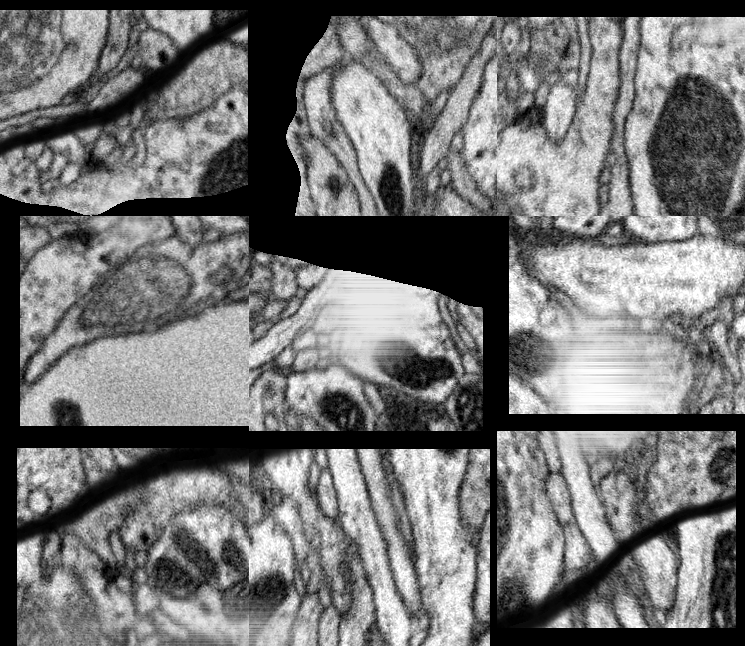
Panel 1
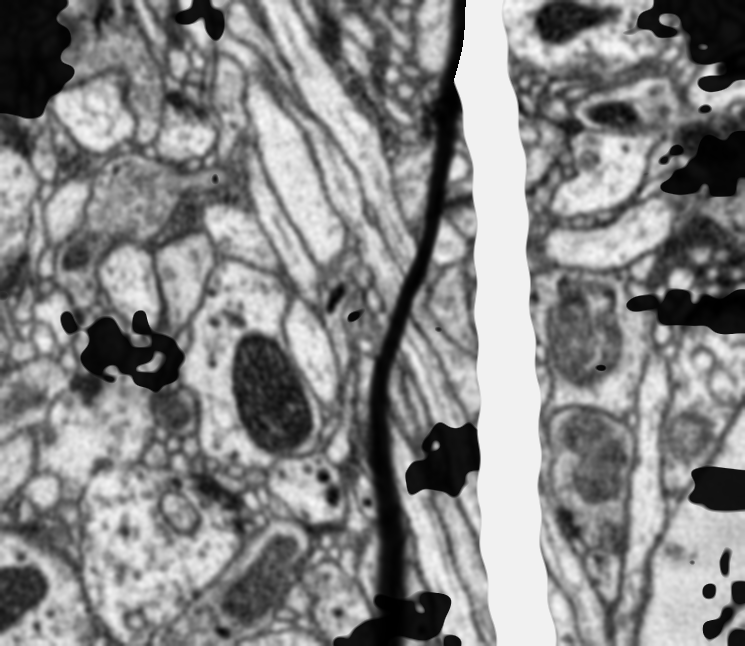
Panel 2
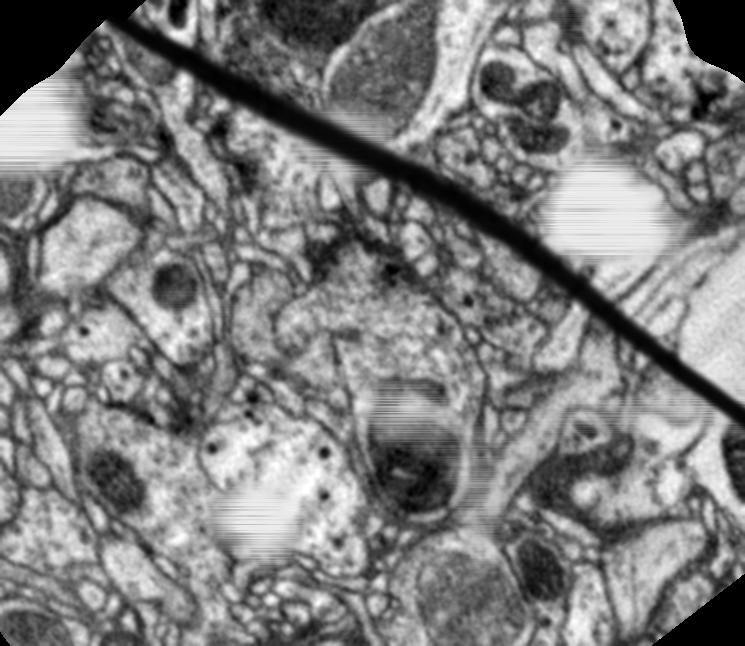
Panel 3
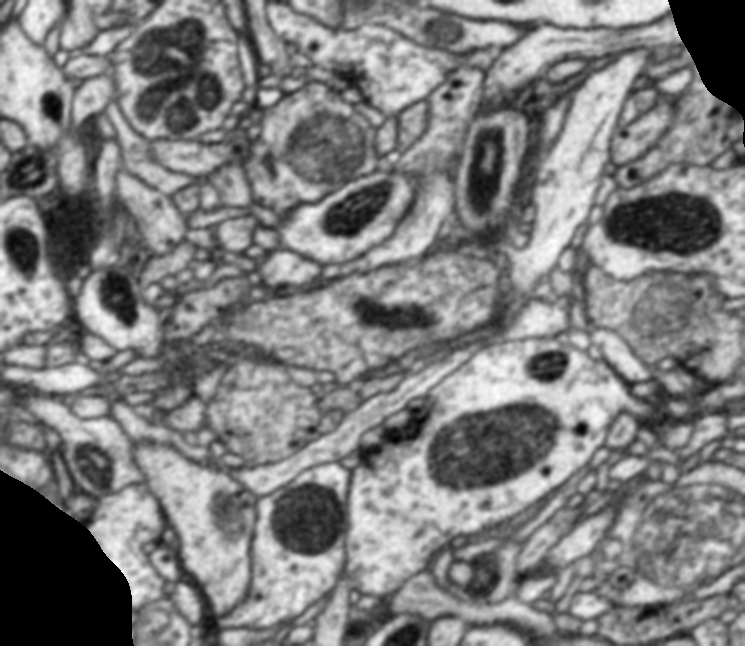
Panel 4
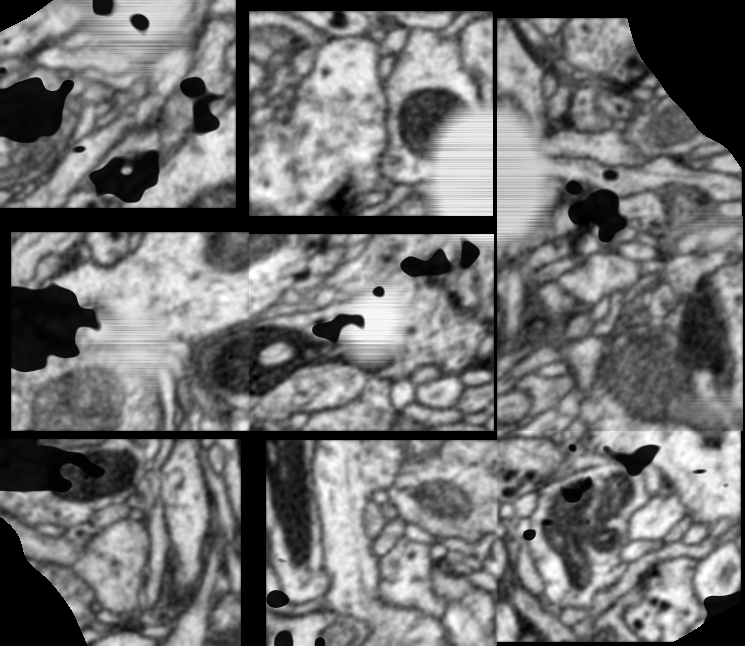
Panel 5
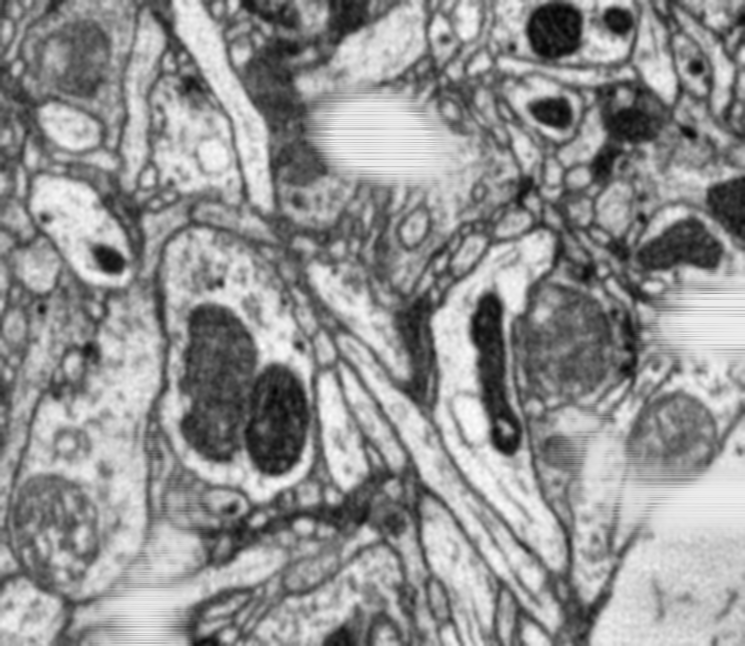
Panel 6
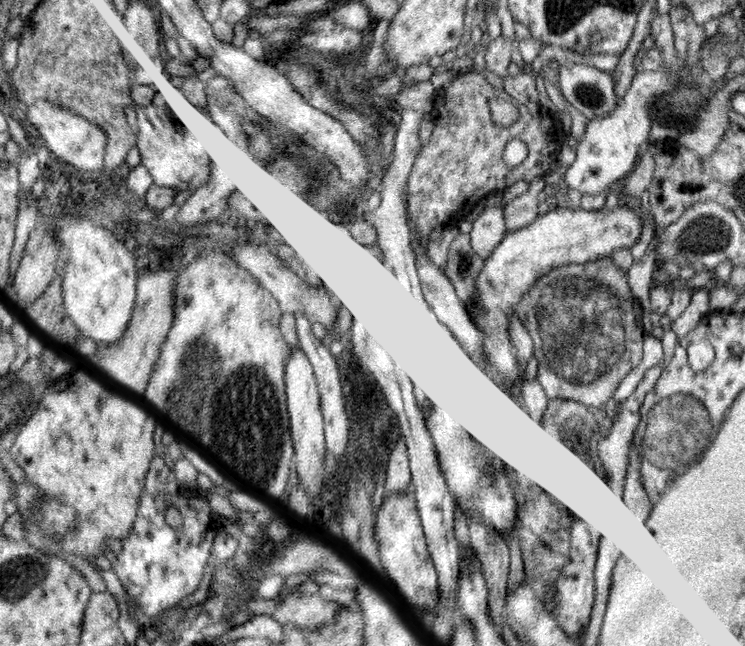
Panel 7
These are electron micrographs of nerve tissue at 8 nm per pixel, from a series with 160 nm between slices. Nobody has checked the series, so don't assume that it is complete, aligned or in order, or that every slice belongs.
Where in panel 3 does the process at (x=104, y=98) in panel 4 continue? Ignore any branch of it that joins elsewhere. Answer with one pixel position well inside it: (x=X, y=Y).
(x=541, y=41)

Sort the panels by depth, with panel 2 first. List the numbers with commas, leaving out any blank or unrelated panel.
2, 7, 6, 1, 4, 5, 3

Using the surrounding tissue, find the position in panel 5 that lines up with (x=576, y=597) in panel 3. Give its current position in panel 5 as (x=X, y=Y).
(x=67, y=503)

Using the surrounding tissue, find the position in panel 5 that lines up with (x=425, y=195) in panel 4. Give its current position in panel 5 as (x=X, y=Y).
(x=344, y=465)

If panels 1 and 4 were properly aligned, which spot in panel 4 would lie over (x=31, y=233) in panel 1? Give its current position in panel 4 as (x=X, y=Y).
(x=382, y=114)

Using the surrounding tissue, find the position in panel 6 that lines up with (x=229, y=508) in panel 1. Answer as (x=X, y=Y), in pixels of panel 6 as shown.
(x=691, y=187)

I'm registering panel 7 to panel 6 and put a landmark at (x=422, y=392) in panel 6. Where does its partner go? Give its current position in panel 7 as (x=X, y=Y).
(x=398, y=410)

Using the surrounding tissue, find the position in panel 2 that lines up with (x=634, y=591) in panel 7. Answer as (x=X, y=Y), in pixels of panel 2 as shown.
(x=658, y=583)

